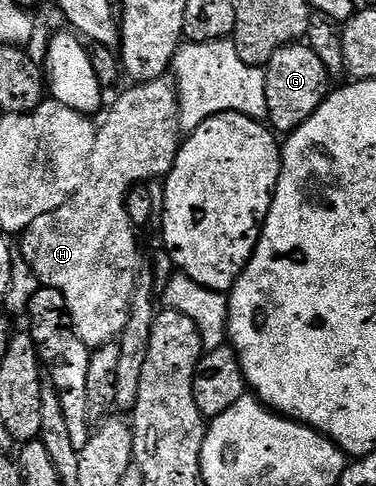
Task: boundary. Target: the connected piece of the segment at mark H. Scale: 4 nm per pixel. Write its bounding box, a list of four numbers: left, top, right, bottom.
[20,78,183,350]

